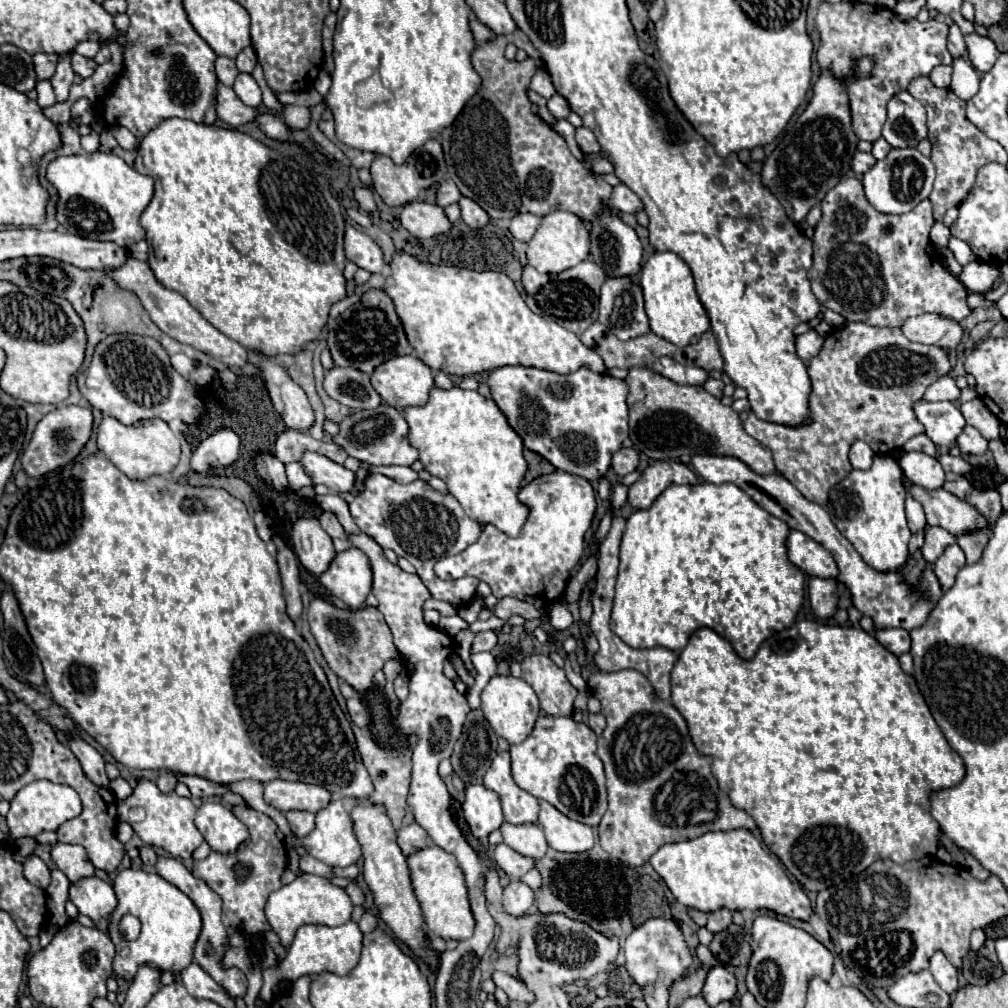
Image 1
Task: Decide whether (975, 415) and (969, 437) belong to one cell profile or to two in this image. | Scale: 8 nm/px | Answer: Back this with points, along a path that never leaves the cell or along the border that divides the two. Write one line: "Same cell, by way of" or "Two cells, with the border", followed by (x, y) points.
Two cells, with the border (967, 425), (974, 426), (989, 441)

